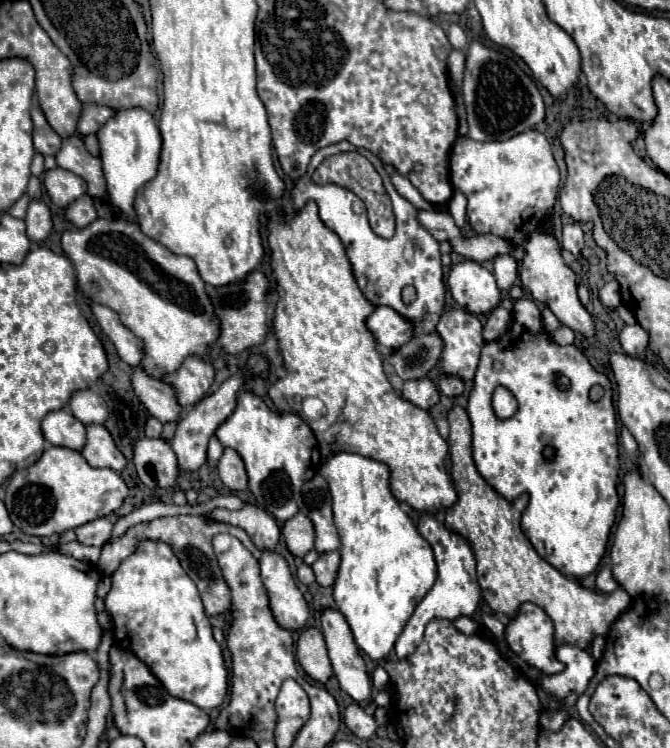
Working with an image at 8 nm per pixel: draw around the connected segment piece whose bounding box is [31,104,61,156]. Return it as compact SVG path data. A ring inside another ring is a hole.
M37 104L31 106L31 118L33 118L33 144L39 154L55 154L61 146L61 138L53 132L53 128L47 124L43 112L37 108Z

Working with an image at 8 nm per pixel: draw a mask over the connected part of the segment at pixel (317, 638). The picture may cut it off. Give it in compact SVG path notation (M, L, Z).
M313 626L305 628L297 640L297 660L303 670L317 682L327 682L333 674L331 662L327 656L327 646L323 634Z

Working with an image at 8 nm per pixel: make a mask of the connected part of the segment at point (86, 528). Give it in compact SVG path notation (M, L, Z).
M97 518L93 522L79 526L75 530L75 534L77 534L77 542L81 542L85 546L101 548L109 540L111 530L113 530L113 522L109 518Z

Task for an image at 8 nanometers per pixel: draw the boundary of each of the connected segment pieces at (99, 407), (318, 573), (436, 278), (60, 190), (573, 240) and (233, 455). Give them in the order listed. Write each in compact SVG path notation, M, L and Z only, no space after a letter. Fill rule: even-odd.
M89 388L73 392L69 400L69 408L73 416L81 420L83 424L103 424L105 422L105 412L107 412L105 400L101 400L101 396L97 396L97 392Z
M323 552L323 554L319 554L319 558L315 560L315 564L311 568L313 568L315 578L317 578L317 582L321 586L333 586L335 578L337 578L339 562L341 562L339 552Z
M339 142L339 144L331 144L327 148L321 148L313 154L311 162L309 162L309 170L305 176L301 176L295 186L293 186L293 196L295 196L295 208L299 210L307 200L315 200L319 210L321 210L321 220L327 228L331 228L343 242L343 248L347 252L355 282L359 284L361 292L365 294L365 298L373 304L373 306L389 306L395 312L399 312L407 322L413 324L413 338L403 344L401 348L395 348L393 354L389 354L387 362L393 366L395 374L401 380L421 380L427 378L429 372L439 364L441 352L443 352L443 340L439 336L439 332L435 330L441 314L443 314L443 306L445 306L445 284L443 284L443 270L441 270L441 252L439 252L439 242L421 226L421 222L417 220L417 208L405 200L403 196L399 196L399 192L393 188L389 174L383 168L383 162L371 154L365 148L355 148L349 142ZM355 150L359 154L363 154L379 172L379 176L383 178L383 186L391 198L393 204L393 214L397 220L397 228L393 238L385 240L381 236L377 236L367 220L367 210L365 204L361 202L361 198L357 198L351 190L345 190L341 186L335 184L313 184L311 182L311 174L315 172L315 168L321 164L323 158L339 154L339 152L349 152ZM411 284L417 288L417 300L413 304L405 304L401 300L401 290ZM407 348L433 348L433 354L427 356L427 360L421 366L409 368L405 366L405 358L409 354Z
M53 168L45 172L43 186L51 198L53 204L59 208L65 208L69 202L77 200L87 192L87 184L81 176L65 170L65 168Z
M567 224L567 226L563 226L561 246L565 250L569 250L573 256L579 256L581 254L585 242L583 242L583 230L579 228L579 224Z
M225 448L219 464L217 464L221 482L231 490L245 490L247 488L247 472L241 456L233 448Z

